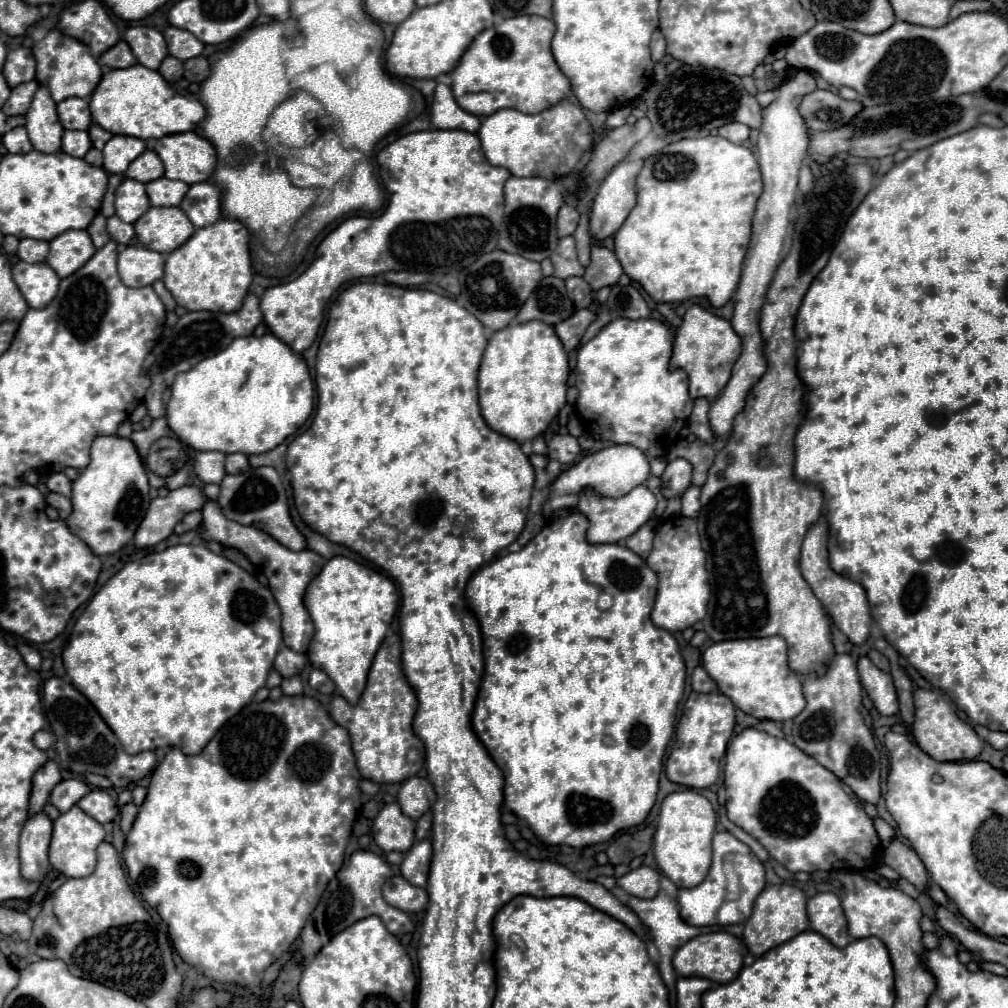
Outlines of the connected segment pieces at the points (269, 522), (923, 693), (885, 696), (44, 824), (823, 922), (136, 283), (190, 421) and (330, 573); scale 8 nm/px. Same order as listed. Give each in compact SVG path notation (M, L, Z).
M250 467L240 475L226 475L220 489L222 491L218 497L218 505L222 507L222 511L228 519L242 523L242 525L258 527L258 529L270 533L276 541L280 541L284 547L288 547L292 551L302 551L306 547L304 535L292 523L292 517L288 519L288 515L290 515L288 497L282 487L280 475L276 473L274 467L258 467L258 469Z
M916 689L914 691L914 705L916 705L916 721L912 725L912 733L918 741L918 747L928 753L936 761L972 761L982 753L984 741L978 737L974 727L962 721L952 703L946 701L942 695L930 689Z
M860 657L856 667L860 673L862 687L868 693L868 697L872 699L874 707L882 715L898 713L898 699L896 699L896 689L894 689L890 673L880 671L868 657Z
M44 811L30 815L20 835L20 865L24 879L40 881L48 873L50 837L52 819Z
M816 893L808 899L807 913L810 924L806 931L818 931L836 947L846 947L850 943L846 917L834 893Z
M128 245L118 255L118 273L128 287L146 287L164 275L164 257L158 251Z
M272 333L262 337L238 337L224 351L206 357L188 373L178 373L172 383L172 397L166 405L168 427L186 445L198 451L244 453L256 455L278 447L286 437L294 435L314 409L314 387L304 359Z
M332 557L308 585L304 605L316 627L306 653L312 667L324 669L336 683L338 695L348 703L356 703L364 691L372 657L384 641L398 609L396 585L378 569L360 565L348 557Z

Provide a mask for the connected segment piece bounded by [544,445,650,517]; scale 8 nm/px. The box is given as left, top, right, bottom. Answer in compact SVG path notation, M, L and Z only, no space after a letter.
M610 445L602 451L596 451L588 457L584 457L580 463L576 463L572 469L564 471L556 481L550 485L550 497L544 503L544 515L546 517L564 517L570 511L576 509L578 493L580 489L594 487L598 493L604 493L604 497L622 497L630 493L636 485L646 483L650 477L650 463L644 451L640 451L634 445Z

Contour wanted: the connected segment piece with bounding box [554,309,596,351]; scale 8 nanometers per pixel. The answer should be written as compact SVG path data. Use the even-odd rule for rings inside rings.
M578 309L572 317L568 317L566 321L562 321L560 325L554 327L554 329L556 329L556 335L560 337L560 341L562 341L562 345L564 345L566 351L572 351L572 349L580 343L580 339L582 339L582 335L584 335L586 327L588 327L594 319L596 319L596 315L594 315L592 311L588 311L588 309Z

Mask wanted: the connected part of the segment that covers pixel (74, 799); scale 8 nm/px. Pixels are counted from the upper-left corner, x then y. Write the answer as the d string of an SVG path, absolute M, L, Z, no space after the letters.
M64 779L54 787L50 799L60 809L60 813L66 813L72 805L76 805L90 791L92 787L82 779Z

